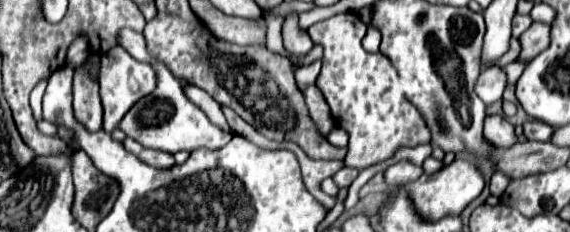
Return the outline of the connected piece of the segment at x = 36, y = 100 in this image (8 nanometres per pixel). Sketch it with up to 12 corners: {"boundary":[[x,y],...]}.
{"boundary":[[39,82],[30,94],[30,105],[37,120],[43,120],[42,98],[47,82]]}

